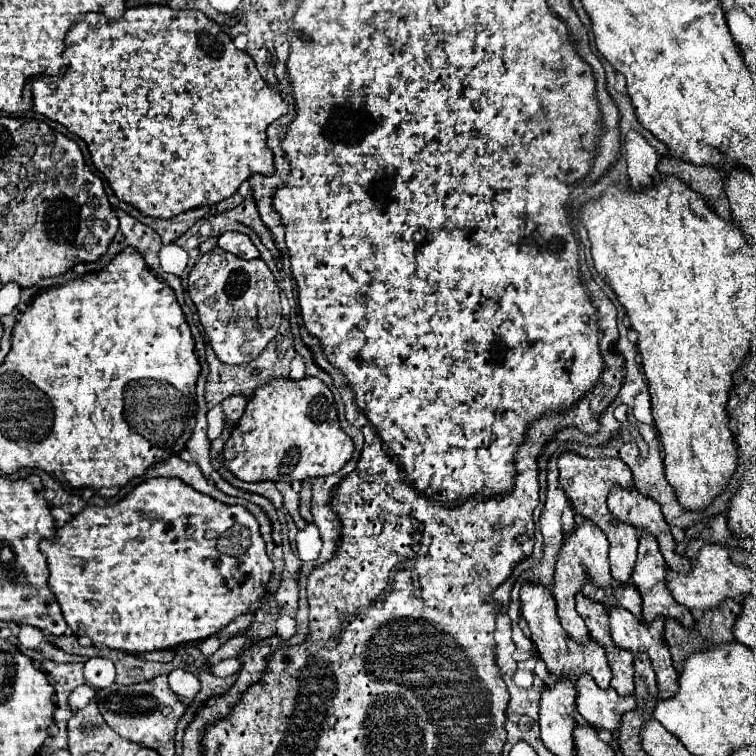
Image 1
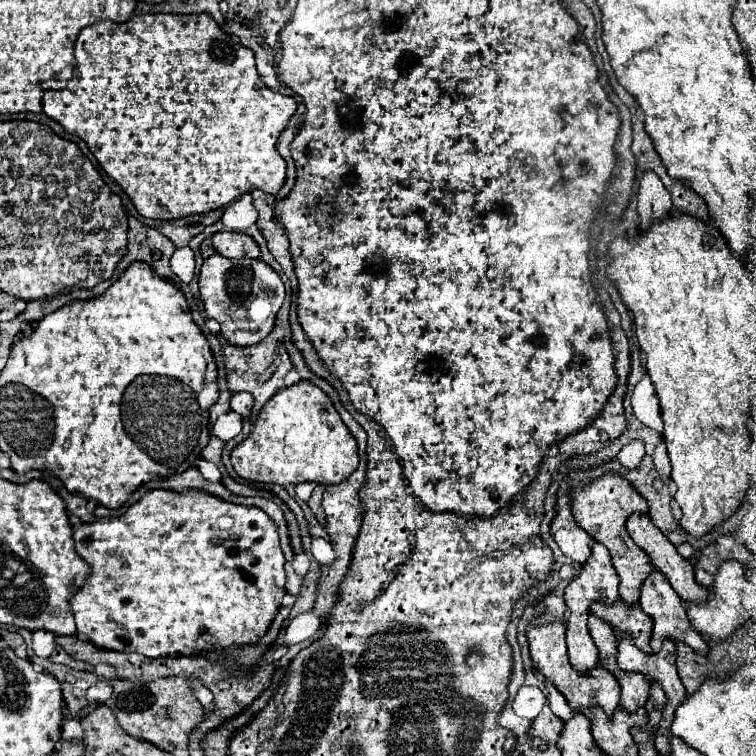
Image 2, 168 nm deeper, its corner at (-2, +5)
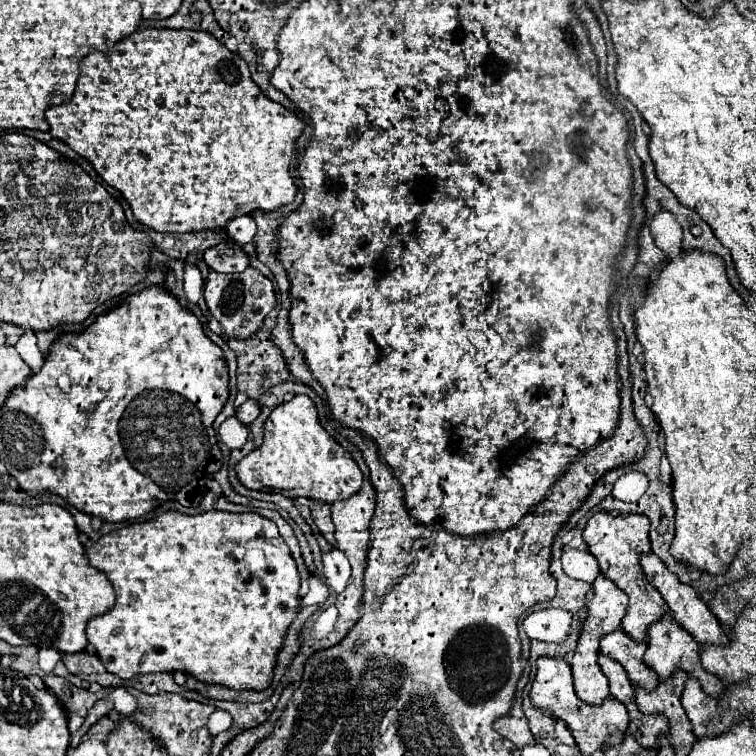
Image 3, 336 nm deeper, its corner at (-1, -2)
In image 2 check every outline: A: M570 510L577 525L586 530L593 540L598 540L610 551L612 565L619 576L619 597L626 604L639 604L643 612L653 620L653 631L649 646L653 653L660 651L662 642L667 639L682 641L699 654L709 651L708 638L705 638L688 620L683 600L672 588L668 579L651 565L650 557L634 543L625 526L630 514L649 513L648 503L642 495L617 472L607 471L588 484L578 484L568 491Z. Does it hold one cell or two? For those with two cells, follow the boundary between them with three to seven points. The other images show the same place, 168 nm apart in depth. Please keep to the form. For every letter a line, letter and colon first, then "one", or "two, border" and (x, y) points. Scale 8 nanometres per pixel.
A: two, border (653, 567), (639, 585), (637, 602)

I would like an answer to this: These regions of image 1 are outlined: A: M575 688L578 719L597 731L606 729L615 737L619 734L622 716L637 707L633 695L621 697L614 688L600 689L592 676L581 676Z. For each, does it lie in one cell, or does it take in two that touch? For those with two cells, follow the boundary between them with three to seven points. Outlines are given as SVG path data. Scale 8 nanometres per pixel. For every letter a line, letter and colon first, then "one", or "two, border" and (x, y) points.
A: one

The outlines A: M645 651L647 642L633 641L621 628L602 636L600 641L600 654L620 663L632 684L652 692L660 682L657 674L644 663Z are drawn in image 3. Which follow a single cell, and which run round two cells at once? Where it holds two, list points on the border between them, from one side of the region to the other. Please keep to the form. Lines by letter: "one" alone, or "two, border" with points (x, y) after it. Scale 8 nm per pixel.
A: one

